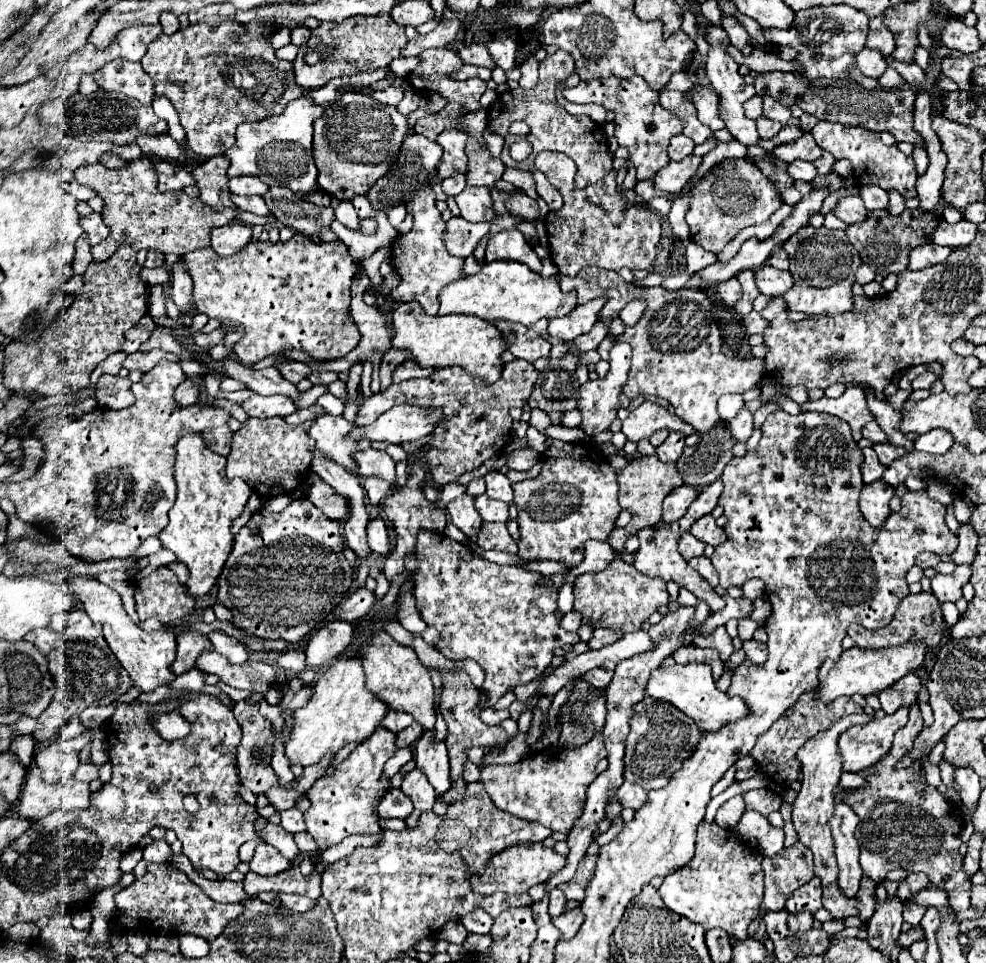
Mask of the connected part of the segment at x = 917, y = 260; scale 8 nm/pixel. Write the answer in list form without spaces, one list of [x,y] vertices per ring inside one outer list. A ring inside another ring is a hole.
[[[927,242],[927,244],[917,246],[915,250],[911,250],[907,268],[909,270],[923,270],[927,266],[943,262],[949,254],[951,254],[951,248],[943,248],[943,246],[935,246],[935,244]]]

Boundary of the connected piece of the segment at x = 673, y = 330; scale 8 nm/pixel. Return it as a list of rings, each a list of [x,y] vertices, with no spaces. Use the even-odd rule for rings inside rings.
[[[583,268],[577,274],[575,292],[591,292],[591,296],[607,294],[607,304],[601,310],[599,320],[603,324],[611,324],[613,316],[631,302],[631,300],[645,300],[647,310],[643,312],[641,320],[635,326],[627,326],[625,334],[617,340],[631,344],[633,358],[627,386],[623,394],[629,398],[641,396],[661,396],[669,400],[675,408],[675,414],[691,424],[699,434],[705,434],[719,422],[717,414],[717,398],[729,392],[745,392],[753,388],[765,376],[765,362],[759,358],[751,360],[737,360],[727,358],[721,352],[721,332],[717,322],[711,314],[713,302],[703,290],[663,290],[657,288],[635,288],[613,270],[599,270],[599,268]]]

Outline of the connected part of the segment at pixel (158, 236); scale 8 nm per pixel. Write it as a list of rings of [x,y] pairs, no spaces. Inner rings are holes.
[[[147,158],[133,160],[125,170],[109,170],[101,164],[91,164],[75,170],[75,180],[79,184],[85,184],[93,188],[103,200],[103,222],[111,228],[111,234],[101,244],[93,246],[93,260],[103,262],[107,260],[121,244],[129,244],[133,250],[161,250],[163,254],[177,254],[185,256],[191,250],[207,248],[209,246],[209,232],[213,226],[223,226],[229,222],[239,220],[235,206],[227,208],[221,214],[213,214],[213,210],[207,210],[203,202],[197,198],[187,196],[183,190],[177,192],[159,192],[155,190],[157,174],[153,164]]]

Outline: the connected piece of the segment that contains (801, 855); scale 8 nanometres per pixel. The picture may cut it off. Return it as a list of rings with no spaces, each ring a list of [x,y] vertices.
[[[797,842],[795,846],[789,846],[789,848],[783,848],[781,852],[777,852],[775,856],[765,856],[763,860],[763,872],[765,872],[765,898],[759,906],[759,918],[755,918],[749,928],[747,928],[747,934],[749,938],[755,938],[757,942],[765,944],[765,940],[769,938],[767,932],[765,932],[765,922],[763,922],[763,916],[767,912],[779,912],[779,910],[785,910],[785,900],[787,896],[797,890],[799,886],[803,886],[805,882],[809,882],[813,878],[813,854],[807,846],[803,846],[801,842]]]

